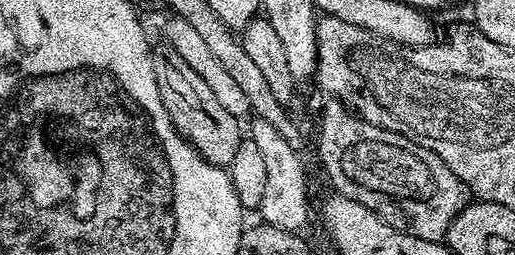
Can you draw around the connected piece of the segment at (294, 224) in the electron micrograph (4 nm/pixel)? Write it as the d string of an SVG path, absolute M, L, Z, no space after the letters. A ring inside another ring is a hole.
M255 117L250 123L249 137L257 145L265 164L265 197L261 197L258 214L263 214L260 215L262 222L277 229L302 232L302 227L307 223L307 171L303 168L304 156L294 152L292 146L267 121Z

